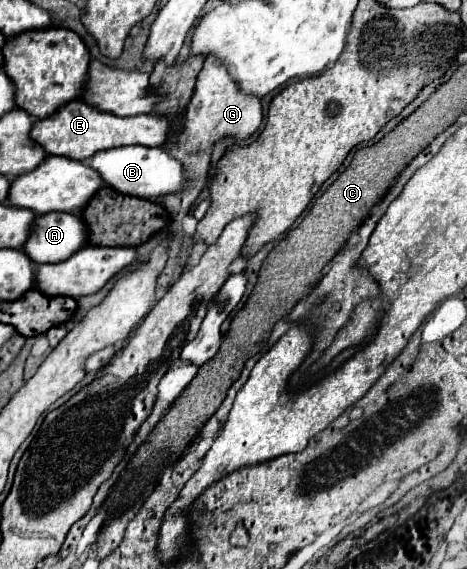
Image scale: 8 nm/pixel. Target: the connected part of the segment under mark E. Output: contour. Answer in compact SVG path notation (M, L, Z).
M77 99L71 101L71 105L59 109L59 113L55 113L53 117L37 121L35 129L31 131L31 137L39 141L39 145L43 145L49 155L61 155L61 157L85 161L99 151L123 147L123 145L161 147L165 145L169 133L171 133L171 119L167 115L145 113L135 117L119 117L107 111L99 111L97 107L91 107L89 103Z

